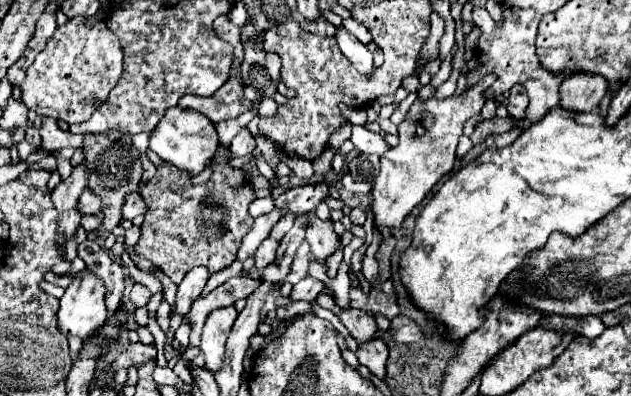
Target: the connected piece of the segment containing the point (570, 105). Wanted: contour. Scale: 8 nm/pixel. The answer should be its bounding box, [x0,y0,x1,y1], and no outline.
[560,74,608,112]

